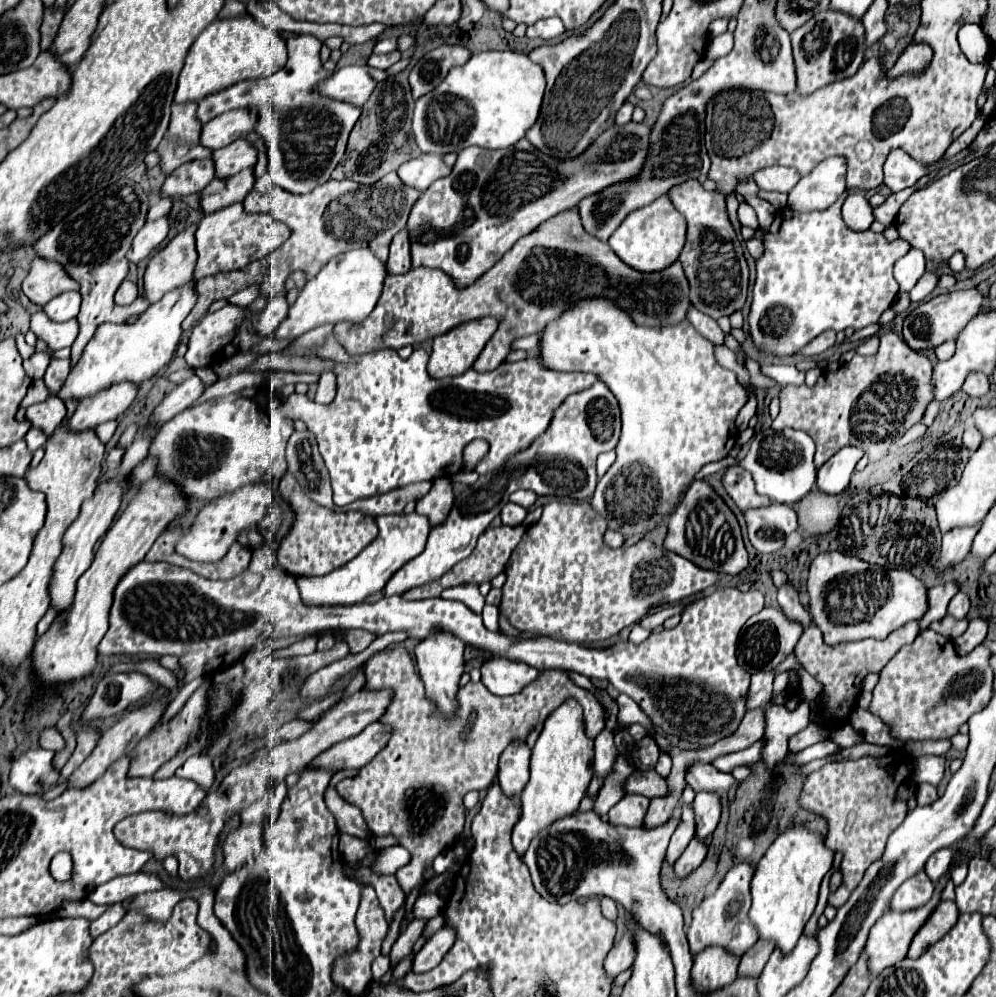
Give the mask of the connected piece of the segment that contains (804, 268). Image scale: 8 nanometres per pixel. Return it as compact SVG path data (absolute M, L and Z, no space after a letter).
M847 193L825 211L795 213L785 207L777 211L771 227L765 229L765 253L757 259L757 287L749 311L749 337L759 351L775 357L795 355L827 329L845 331L847 327L853 327L859 331L877 323L881 313L893 305L899 291L893 277L893 265L911 249L911 245L905 239L887 241L883 233L849 229L841 219L841 203L845 197Z

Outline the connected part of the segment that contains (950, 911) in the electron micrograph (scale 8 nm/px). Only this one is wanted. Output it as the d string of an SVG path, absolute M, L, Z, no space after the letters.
M941 901L929 915L929 921L925 921L923 927L915 933L909 947L909 957L917 959L929 945L937 943L955 925L957 915L955 901Z

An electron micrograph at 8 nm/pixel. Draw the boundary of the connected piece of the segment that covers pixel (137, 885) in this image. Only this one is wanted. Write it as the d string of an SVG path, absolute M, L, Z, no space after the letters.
M147 873L121 875L93 889L93 893L89 893L89 901L97 905L113 905L113 903L121 903L131 895L143 891L155 891L155 889L163 889L163 883L155 875L147 875Z

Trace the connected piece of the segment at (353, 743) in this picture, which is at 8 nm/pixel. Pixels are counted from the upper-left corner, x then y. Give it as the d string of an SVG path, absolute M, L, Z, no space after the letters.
M371 723L359 735L339 741L319 753L307 765L307 769L357 769L369 763L383 749L385 741L389 741L389 729L385 729L381 723Z

